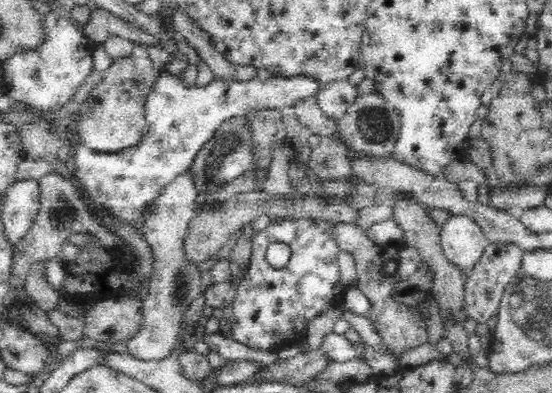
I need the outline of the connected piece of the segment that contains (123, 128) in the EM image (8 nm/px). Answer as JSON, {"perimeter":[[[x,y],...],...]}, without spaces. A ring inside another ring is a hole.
{"perimeter":[[[136,44],[132,54],[117,57],[103,72],[102,79],[89,92],[88,98],[81,104],[76,114],[79,115],[78,125],[65,129],[76,136],[78,142],[102,153],[121,153],[141,142],[147,123],[145,120],[144,102],[146,94],[154,84],[158,69],[154,68],[148,58],[146,45]]]}

